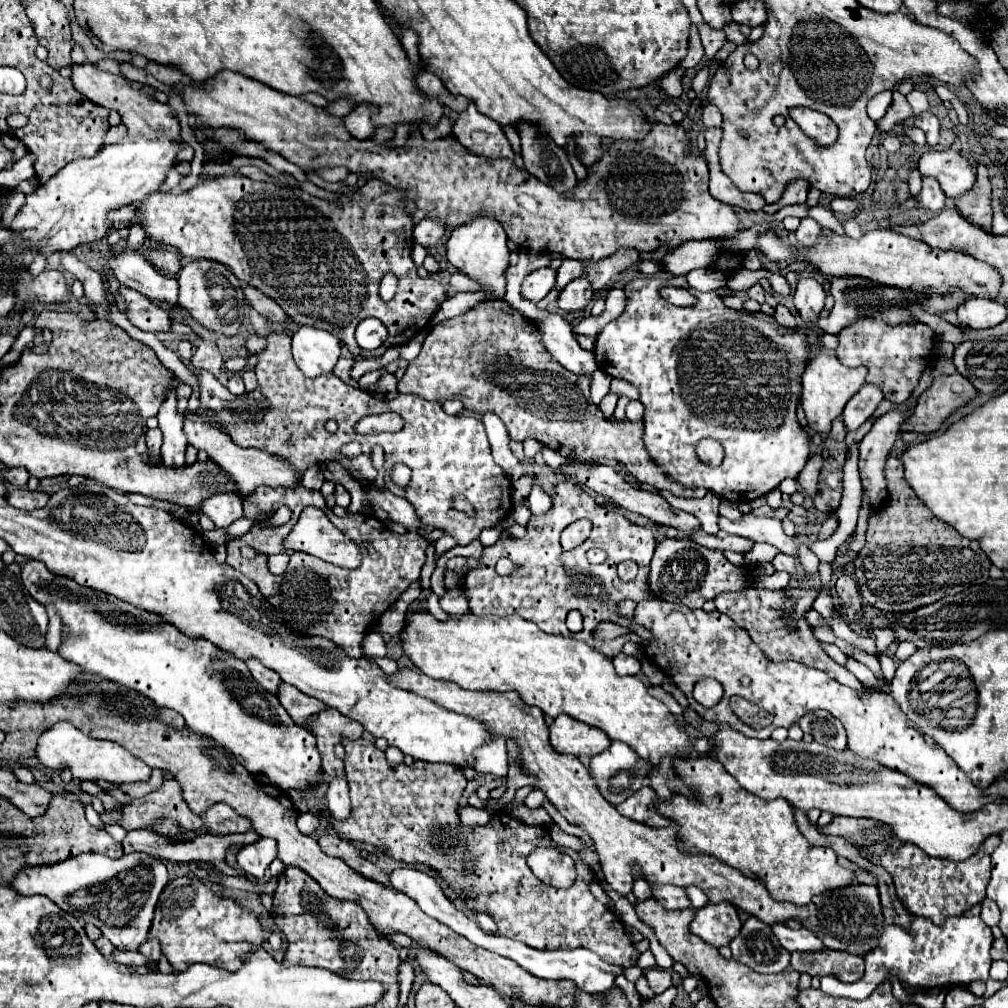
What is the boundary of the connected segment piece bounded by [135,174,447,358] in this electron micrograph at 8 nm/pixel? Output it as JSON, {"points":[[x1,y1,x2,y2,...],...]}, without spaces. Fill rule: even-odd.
{"points":[[235,174,203,180,181,194,149,194,143,202,135,204,135,212,149,240,175,246,187,258,213,258,229,266,237,278,275,298,295,324,333,332,353,356,377,358,385,348,401,346,419,334,447,296,435,286,437,280,423,280,417,276,417,266,411,260,409,250,413,248,413,220,407,210,407,202,409,196,405,190,397,190,379,178,371,178,355,196,343,196,343,206,341,202,329,202,327,206,327,200,319,200,299,188,289,190,277,184,253,182,247,176],[385,272,399,276,399,290,389,302,383,302,377,292],[365,318,379,318,389,332,379,354,363,350,355,342,355,328]]}

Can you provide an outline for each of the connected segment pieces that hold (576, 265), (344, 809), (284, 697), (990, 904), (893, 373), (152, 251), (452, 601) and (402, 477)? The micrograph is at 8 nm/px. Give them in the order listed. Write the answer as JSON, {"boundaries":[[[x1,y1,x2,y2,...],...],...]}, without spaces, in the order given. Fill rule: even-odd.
{"boundaries":[[[563,258,563,264,557,270,557,290,563,290,571,280,579,276,583,276,583,262,573,258]],[[337,776,331,778,329,786,327,786,327,804,331,814,337,820,343,820,349,816,349,786,347,786,347,778,345,776]],[[285,682,279,684,279,694,277,694,277,698,279,698,281,706,291,714,293,722,299,724,299,726,303,726,305,718,309,718,311,714,321,712,321,710,325,708,325,704,317,702,315,698,309,698,309,696,305,696,305,694,301,694,297,688,293,688,293,686,285,684]],[[985,898,985,900,981,902,981,920,987,922,987,926,999,924,999,908,997,908,997,904,995,904,993,900,989,900,989,898]],[[869,318,853,322,849,330,841,330,837,358,845,366,865,364,869,368,867,382,881,386,885,398,893,404,905,402,915,390,921,372,927,368,935,354,935,332,923,322,907,322,905,326,885,326,885,322,873,322]],[[149,248,145,252,145,258,163,274,171,274,175,276,181,268,181,258,177,252,173,250,159,250,159,248]],[[455,588,455,590,447,590,441,598,439,598,439,604,441,608,449,614,449,616,463,616,469,612,469,604,467,604,467,598,463,594,461,588]],[[397,464,393,469,392,479,400,487,406,487,411,478,411,470,404,464]]]}

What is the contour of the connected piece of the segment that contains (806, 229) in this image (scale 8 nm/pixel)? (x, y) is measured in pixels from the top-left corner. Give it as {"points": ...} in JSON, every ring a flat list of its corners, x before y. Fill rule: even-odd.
{"points":[[809,216,801,218,801,224,795,230,795,238,797,238,797,242,801,246,811,246,817,240,819,234,821,234,821,226,813,218,809,218]]}

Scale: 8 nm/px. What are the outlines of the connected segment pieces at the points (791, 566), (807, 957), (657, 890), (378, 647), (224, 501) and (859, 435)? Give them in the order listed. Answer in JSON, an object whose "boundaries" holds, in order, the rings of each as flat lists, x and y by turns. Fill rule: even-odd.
{"boundaries":[[[777,554,771,562,775,566,776,571,789,572,793,578,797,578,797,570,795,570,795,560,791,556,785,556,785,554]],[[823,950,817,954,793,952,791,966,797,972,807,972,811,976,835,976,841,982,857,982,863,974,863,956]],[[649,882,649,886,651,886,651,892,653,892,653,898,661,906,665,906,667,910,681,910,681,908,691,906,683,888,677,888,673,884,659,884,659,882,655,882,655,884]],[[381,630,369,632,369,634,365,636,365,642,363,642,363,650,365,650,365,656,367,656,367,658,383,656,383,654,385,654,385,642,383,642,383,632,381,632]],[[213,494,199,504,199,510,207,514,217,528,225,528,243,516,243,500,239,494]],[[871,416,871,418,869,418,869,420,867,420,867,422,865,422,865,424,863,424,863,426,861,426,857,432,855,432,855,434,847,434,847,446,851,446,851,442,853,442,853,440,861,442,861,440,863,440,863,436,865,436,865,434,871,430,873,422,875,422,875,416]]]}

